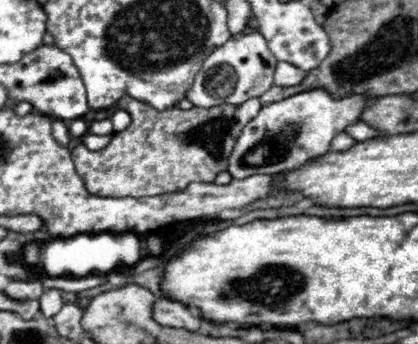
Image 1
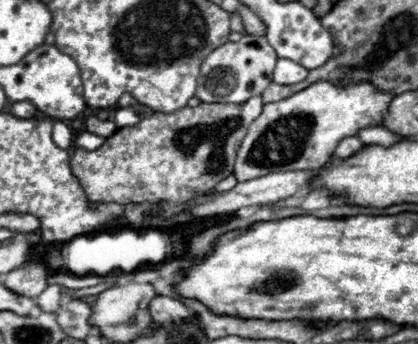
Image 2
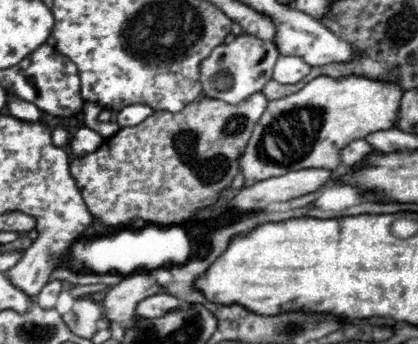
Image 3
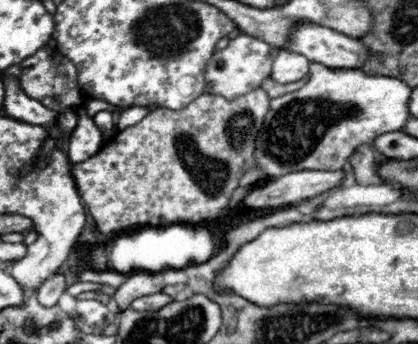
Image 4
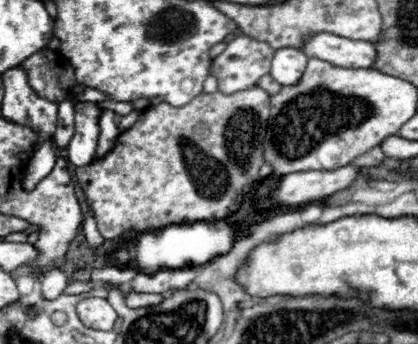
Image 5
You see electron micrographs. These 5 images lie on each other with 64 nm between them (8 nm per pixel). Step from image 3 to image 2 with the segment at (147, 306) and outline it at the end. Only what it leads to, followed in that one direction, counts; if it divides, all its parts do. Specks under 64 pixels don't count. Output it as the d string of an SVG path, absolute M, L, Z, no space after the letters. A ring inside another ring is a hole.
M156 296L148 304L148 312L158 324L180 324L180 320L188 320L192 316L190 308L186 308L180 300L168 296Z

